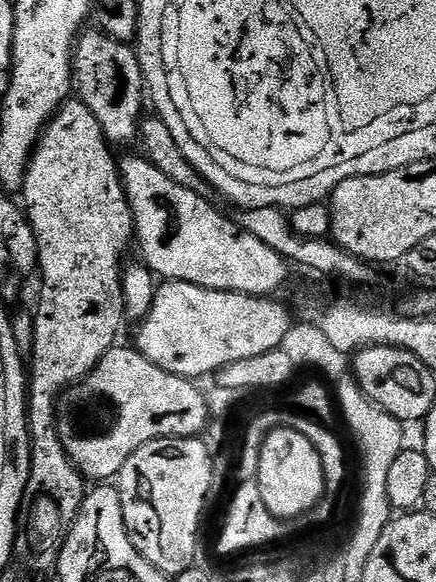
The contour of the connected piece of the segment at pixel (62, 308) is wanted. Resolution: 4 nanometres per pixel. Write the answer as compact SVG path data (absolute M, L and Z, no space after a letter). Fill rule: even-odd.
M67 101L59 107L54 118L46 124L42 131L42 136L38 138L38 142L34 149L34 154L30 156L30 164L26 166L26 180L22 182L21 198L24 200L24 210L32 229L36 233L36 241L38 242L38 271L42 275L42 283L46 288L42 291L42 296L38 299L38 312L34 315L34 356L28 359L28 415L27 427L30 433L31 443L31 463L38 463L38 455L58 455L58 459L62 459L62 463L70 463L70 458L66 455L62 442L59 439L57 420L55 419L60 402L60 396L67 389L74 386L76 383L81 383L90 370L98 364L101 359L109 353L110 348L115 346L118 335L118 330L124 324L124 293L122 292L122 272L124 270L124 262L122 263L122 254L135 242L136 236L134 233L134 218L130 212L130 202L126 199L126 191L122 188L122 176L120 174L120 163L112 152L111 144L108 142L106 134L100 129L100 121L96 121L96 117L92 113L92 109L88 109L88 105L84 105L80 101Z

